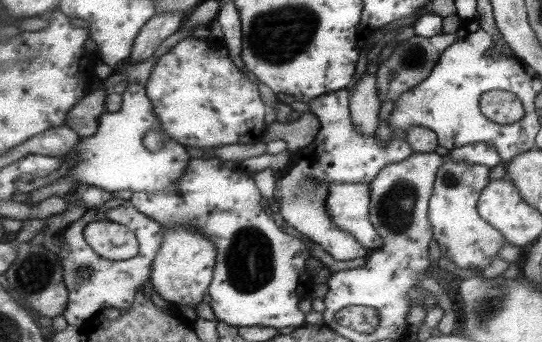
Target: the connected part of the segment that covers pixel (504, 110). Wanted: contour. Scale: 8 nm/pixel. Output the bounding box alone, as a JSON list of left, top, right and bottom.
[480,90,524,125]

